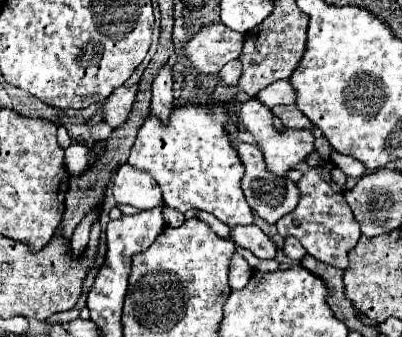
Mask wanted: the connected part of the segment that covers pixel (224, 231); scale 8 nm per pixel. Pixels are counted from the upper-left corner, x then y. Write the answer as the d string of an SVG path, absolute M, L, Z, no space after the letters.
M198 210L197 218L207 223L207 225L209 225L209 227L219 235L219 237L231 239L230 227L219 221L213 214Z

